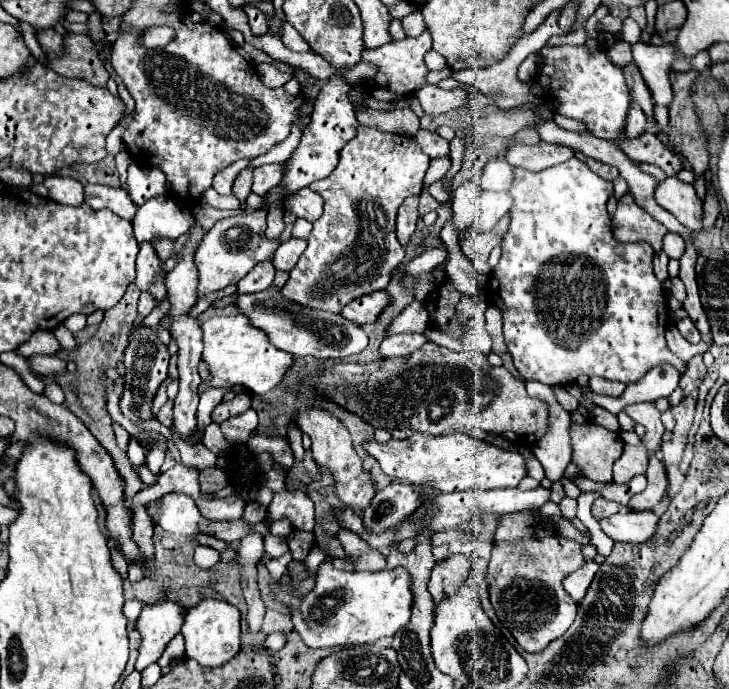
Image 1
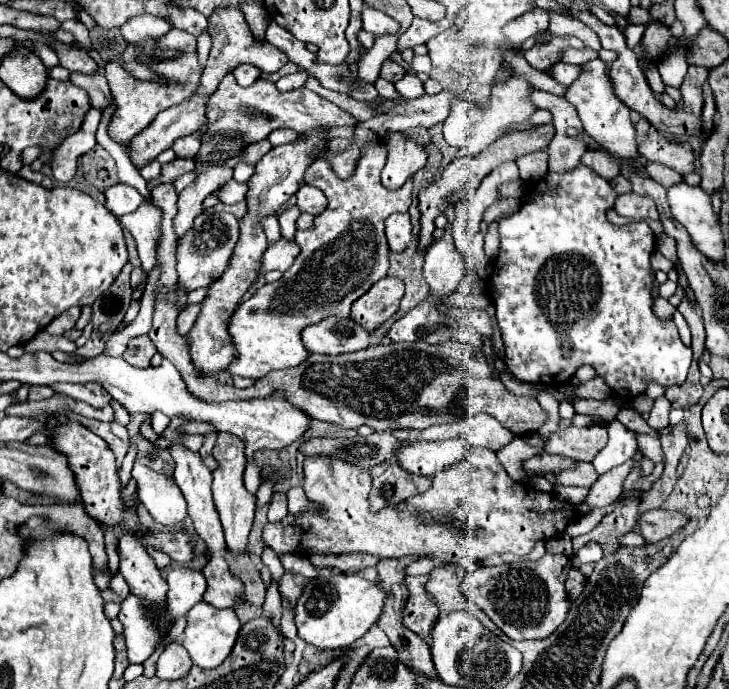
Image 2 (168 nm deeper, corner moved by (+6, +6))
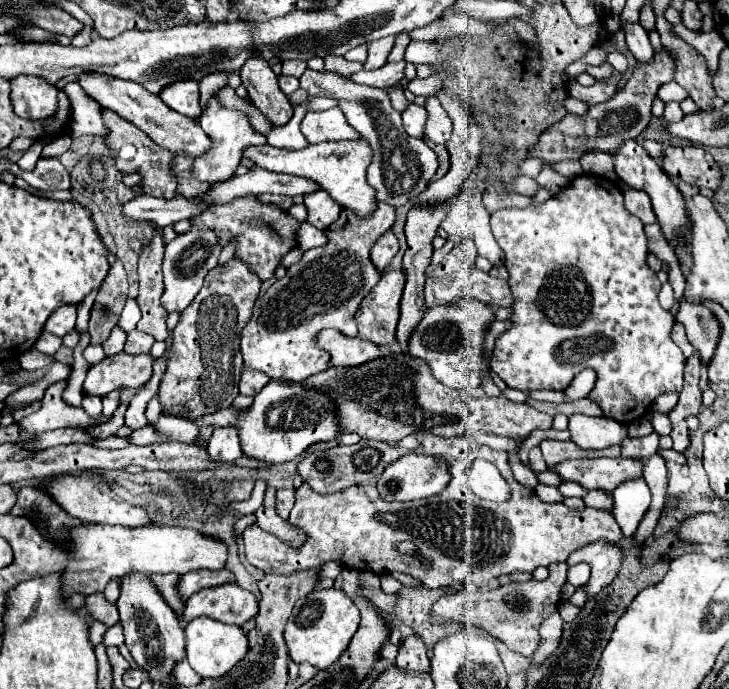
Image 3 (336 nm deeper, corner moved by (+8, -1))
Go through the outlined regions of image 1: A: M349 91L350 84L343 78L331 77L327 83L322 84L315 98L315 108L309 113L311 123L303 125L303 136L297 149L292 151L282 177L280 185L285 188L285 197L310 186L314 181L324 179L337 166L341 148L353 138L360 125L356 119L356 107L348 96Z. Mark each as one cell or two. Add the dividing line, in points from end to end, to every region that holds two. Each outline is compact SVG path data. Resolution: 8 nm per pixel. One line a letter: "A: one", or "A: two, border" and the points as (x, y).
A: one

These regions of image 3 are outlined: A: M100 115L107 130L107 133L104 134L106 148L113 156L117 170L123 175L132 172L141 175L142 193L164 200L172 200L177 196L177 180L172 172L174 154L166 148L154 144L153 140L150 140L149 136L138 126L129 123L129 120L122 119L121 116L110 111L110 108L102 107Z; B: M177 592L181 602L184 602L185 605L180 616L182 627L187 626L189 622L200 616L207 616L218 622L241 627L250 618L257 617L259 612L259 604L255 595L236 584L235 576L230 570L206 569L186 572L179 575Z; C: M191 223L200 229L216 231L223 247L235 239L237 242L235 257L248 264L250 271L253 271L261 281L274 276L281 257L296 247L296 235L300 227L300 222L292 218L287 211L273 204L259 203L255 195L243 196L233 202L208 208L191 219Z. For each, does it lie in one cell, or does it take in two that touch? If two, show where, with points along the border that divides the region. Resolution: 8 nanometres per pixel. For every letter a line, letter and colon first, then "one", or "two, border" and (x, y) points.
A: one
B: two, border (234, 583), (226, 582), (201, 588), (185, 603)
C: one

